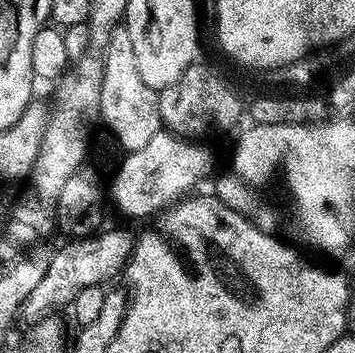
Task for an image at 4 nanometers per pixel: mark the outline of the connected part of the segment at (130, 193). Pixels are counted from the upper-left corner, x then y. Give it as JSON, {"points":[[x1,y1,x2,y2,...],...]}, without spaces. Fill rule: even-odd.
{"points":[[167,131,154,135,146,147,131,150,119,162,112,185,110,181,111,204,113,201,117,211,128,217,148,217,191,194,191,189,212,169,212,153,204,145,207,144,178,137]]}

